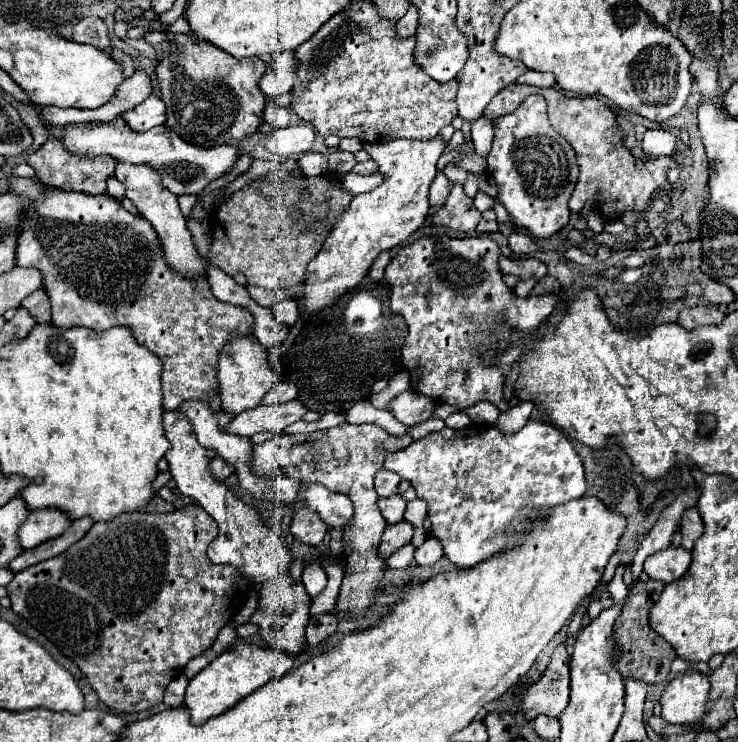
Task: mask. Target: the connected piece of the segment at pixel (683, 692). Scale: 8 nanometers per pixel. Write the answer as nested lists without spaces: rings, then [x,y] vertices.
[[[684,673],[674,677],[660,697],[662,717],[668,723],[700,723],[708,709],[710,685],[702,673]]]

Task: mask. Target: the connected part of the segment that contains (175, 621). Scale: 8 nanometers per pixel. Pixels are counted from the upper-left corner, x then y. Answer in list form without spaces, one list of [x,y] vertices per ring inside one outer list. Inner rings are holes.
[[[190,505],[186,509],[176,509],[172,513],[140,513],[140,511],[134,511],[134,513],[122,513],[110,521],[98,521],[92,525],[92,529],[78,543],[68,547],[62,555],[46,559],[46,561],[32,565],[32,567],[14,575],[14,579],[6,587],[8,597],[12,601],[12,611],[16,611],[30,625],[34,625],[46,639],[50,639],[66,657],[70,657],[80,667],[80,671],[86,675],[88,683],[92,685],[92,689],[98,693],[100,701],[106,707],[110,707],[118,713],[146,711],[146,709],[162,703],[164,689],[168,687],[168,683],[174,677],[178,677],[178,673],[182,673],[182,669],[186,667],[186,663],[192,657],[200,655],[202,651],[206,651],[216,641],[218,631],[234,619],[234,615],[238,613],[242,603],[246,605],[246,601],[252,593],[252,583],[248,579],[244,579],[244,575],[240,575],[240,571],[236,567],[216,565],[208,559],[206,549],[216,535],[218,535],[216,521],[200,505]]]

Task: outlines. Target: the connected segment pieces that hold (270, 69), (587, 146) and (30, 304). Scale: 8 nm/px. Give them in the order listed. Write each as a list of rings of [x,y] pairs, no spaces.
[[[282,51],[280,55],[274,55],[274,61],[266,67],[266,73],[260,79],[262,93],[268,97],[288,93],[294,85],[294,71],[296,71],[294,51]]]
[[[512,83],[512,87],[504,87],[504,91],[498,91],[492,97],[492,103],[488,103],[488,107],[484,109],[484,115],[488,119],[496,119],[504,113],[516,111],[518,105],[532,93],[544,95],[544,99],[548,103],[548,119],[550,119],[552,127],[576,151],[578,165],[580,165],[580,177],[578,177],[576,189],[570,199],[570,209],[574,213],[582,211],[582,207],[588,201],[594,201],[594,205],[600,207],[602,215],[606,215],[606,217],[622,215],[628,209],[632,209],[632,211],[650,209],[650,203],[652,203],[656,191],[664,187],[666,169],[670,167],[670,159],[668,157],[648,159],[648,161],[644,161],[642,169],[636,169],[634,157],[622,145],[622,131],[618,131],[618,127],[616,127],[616,115],[600,99],[596,99],[596,97],[566,97],[558,89],[540,89],[540,87],[532,87],[532,85]]]
[[[44,289],[34,291],[32,295],[28,295],[28,299],[24,299],[22,305],[24,305],[24,309],[28,309],[28,313],[38,323],[50,321],[50,301],[48,301],[48,293]]]

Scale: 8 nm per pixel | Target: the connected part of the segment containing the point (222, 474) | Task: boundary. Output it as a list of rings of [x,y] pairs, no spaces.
[[[214,457],[214,459],[210,461],[208,471],[210,471],[212,477],[216,477],[216,479],[220,479],[220,481],[224,481],[228,475],[232,475],[232,467],[230,467],[224,459],[220,459],[220,457]]]

